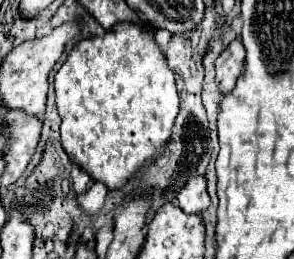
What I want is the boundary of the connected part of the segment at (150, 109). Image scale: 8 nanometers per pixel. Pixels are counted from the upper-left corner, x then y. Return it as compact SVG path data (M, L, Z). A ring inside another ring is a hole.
M124 21L116 23L104 37L78 41L56 73L54 85L62 117L62 147L92 175L94 181L102 181L108 189L122 187L144 161L154 159L162 151L162 145L172 135L172 125L178 115L178 91L166 55L154 41L154 33L148 31L148 25Z

